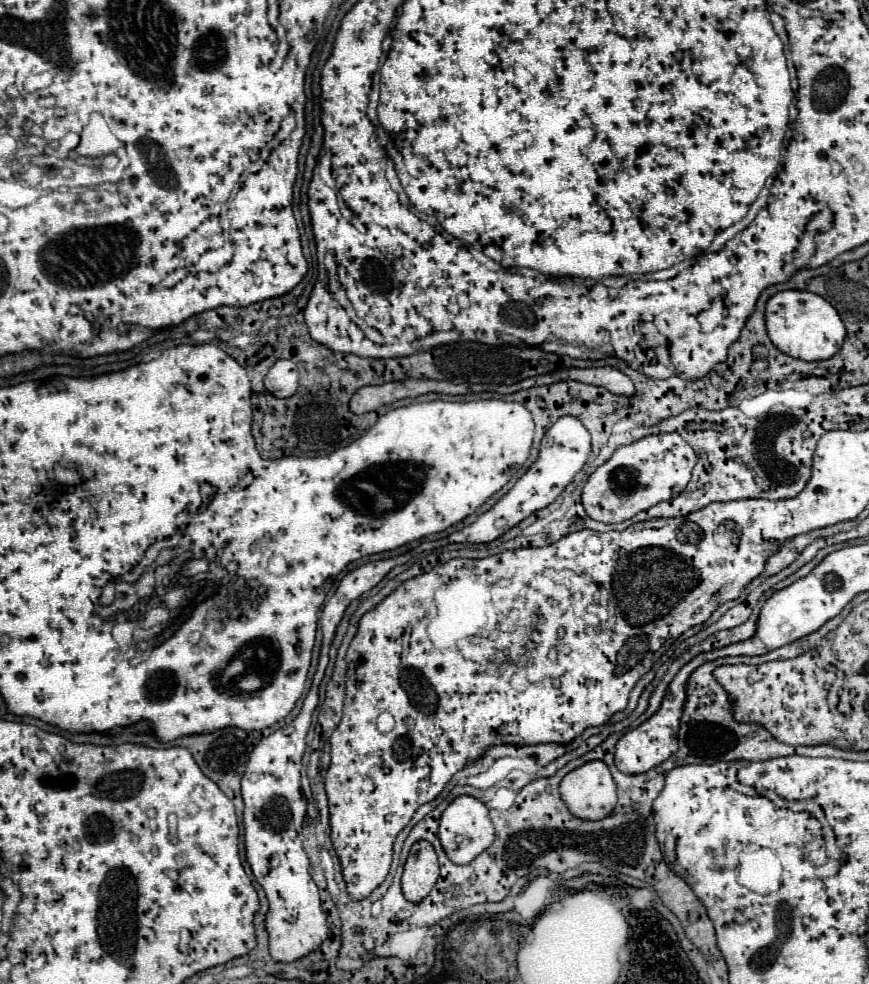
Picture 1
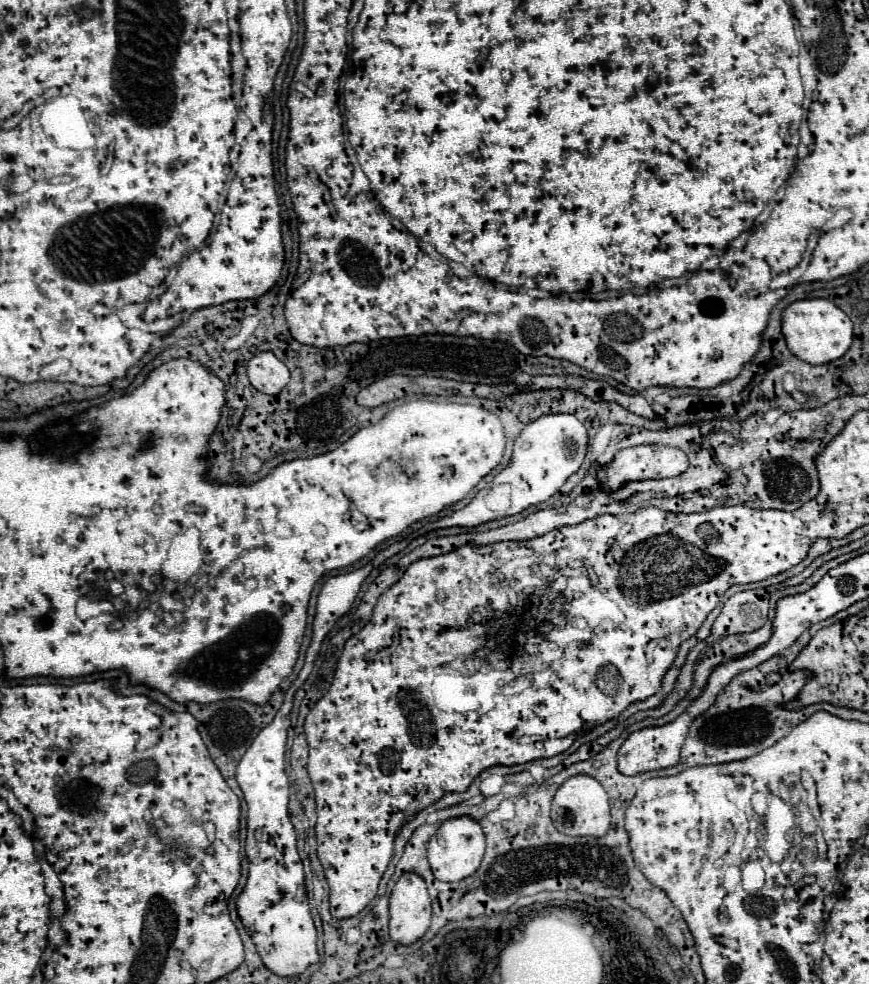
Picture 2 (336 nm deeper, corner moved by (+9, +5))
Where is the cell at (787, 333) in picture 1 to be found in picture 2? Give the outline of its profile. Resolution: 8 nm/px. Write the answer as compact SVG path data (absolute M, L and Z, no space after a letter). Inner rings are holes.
M798 300L782 314L782 332L794 356L808 364L828 364L842 358L852 344L852 320L830 300Z

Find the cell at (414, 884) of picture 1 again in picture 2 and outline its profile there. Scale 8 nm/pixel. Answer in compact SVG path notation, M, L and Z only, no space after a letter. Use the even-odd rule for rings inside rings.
M404 874L390 894L390 938L402 946L420 940L430 926L430 896L416 874Z

